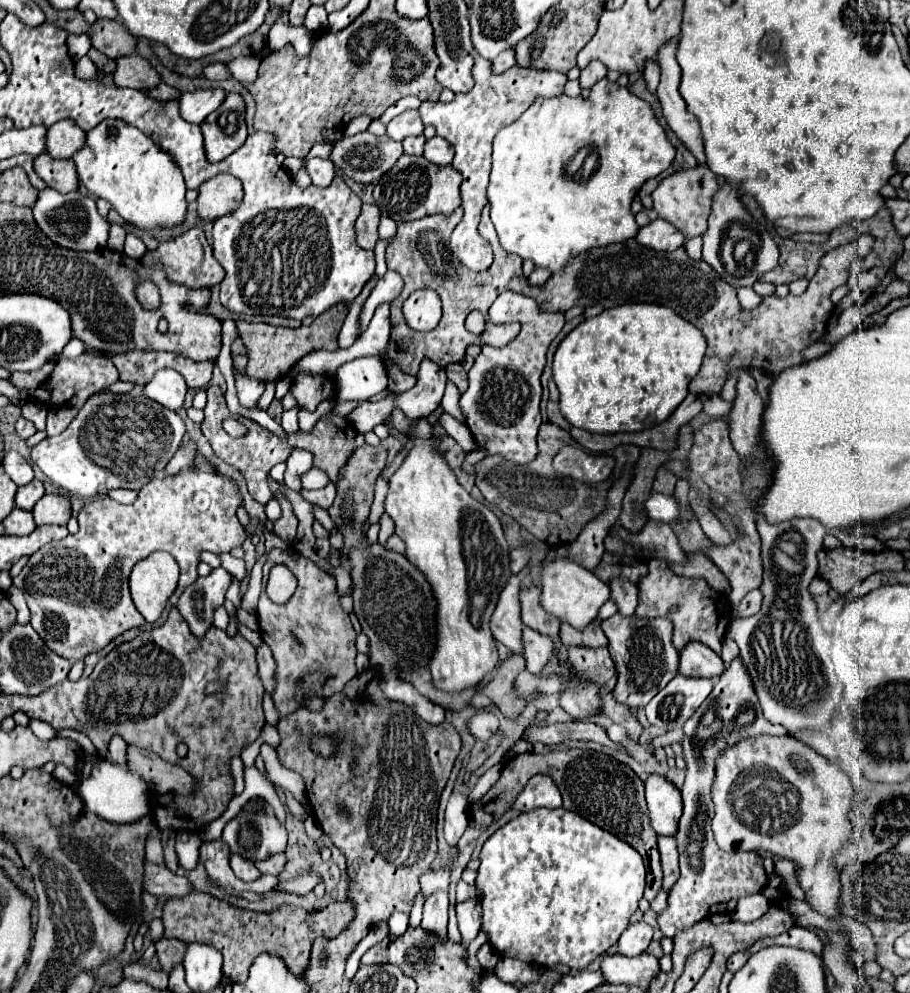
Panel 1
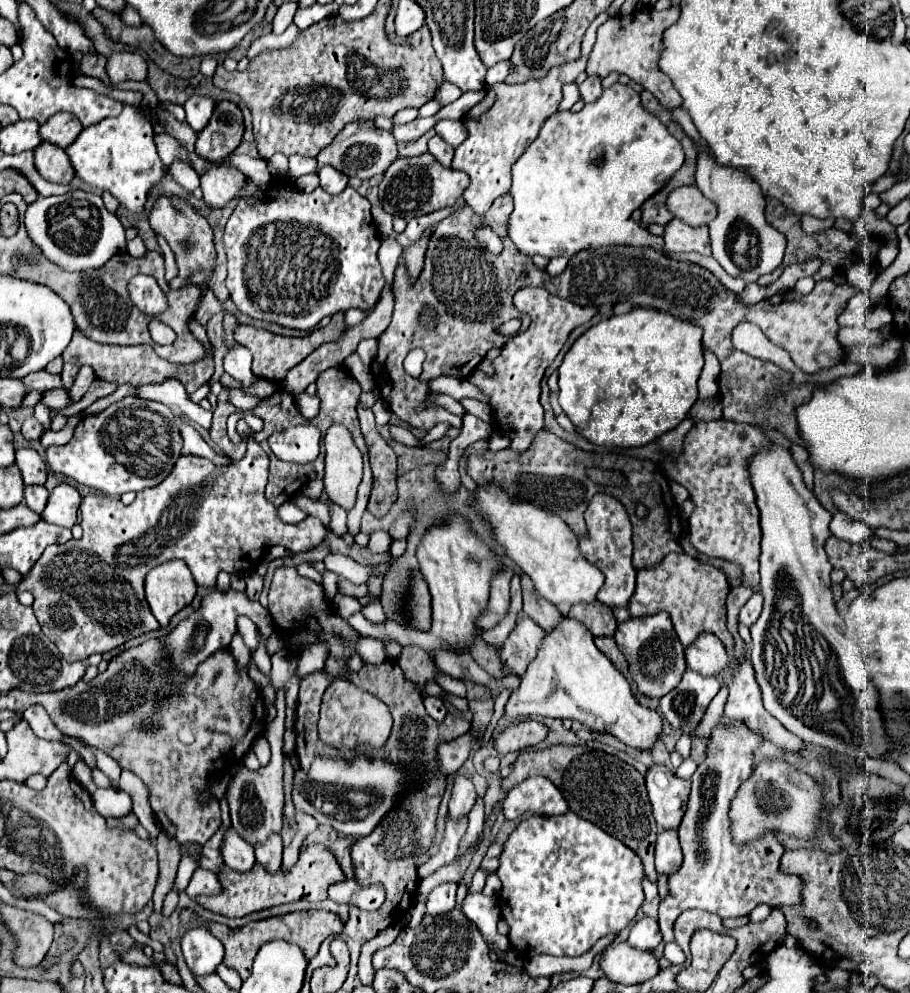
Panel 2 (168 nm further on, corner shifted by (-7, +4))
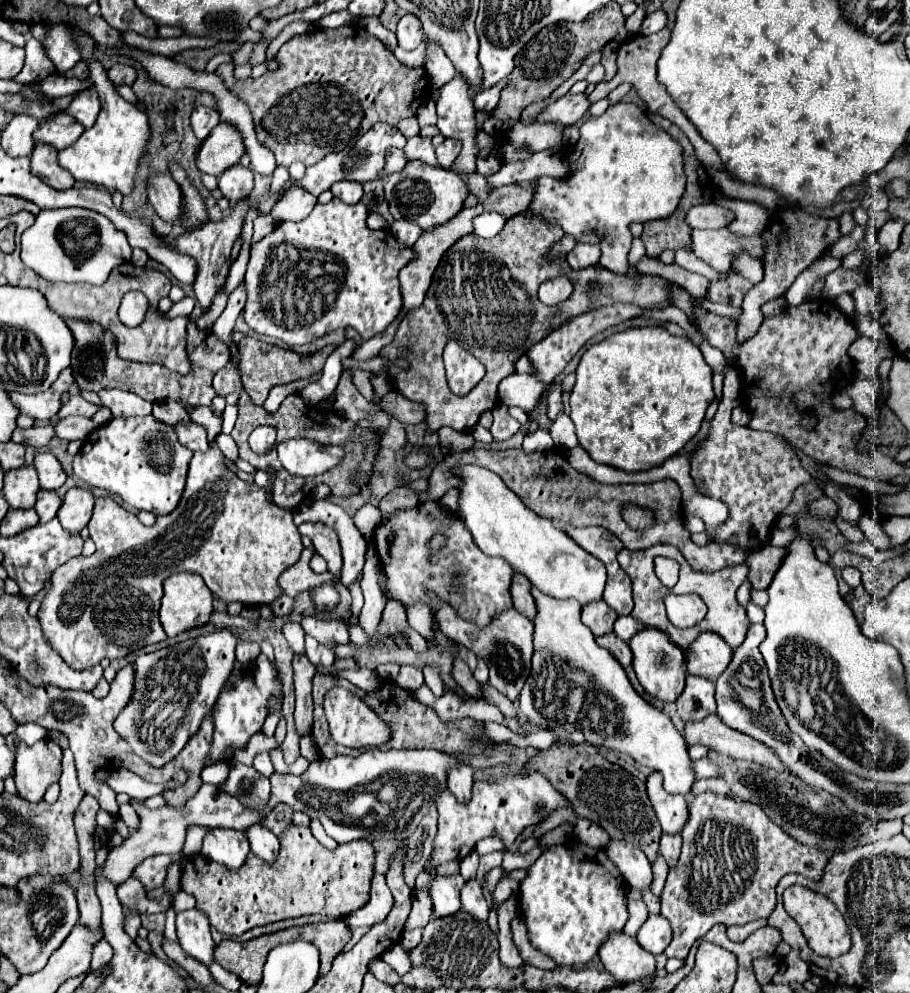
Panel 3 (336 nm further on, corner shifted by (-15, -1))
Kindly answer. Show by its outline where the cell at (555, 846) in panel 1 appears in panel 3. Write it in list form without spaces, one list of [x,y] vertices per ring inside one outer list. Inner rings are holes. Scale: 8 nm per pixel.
[[[580,840],[574,844],[558,844],[554,848],[546,848],[542,856],[528,868],[528,876],[520,882],[518,902],[528,928],[530,944],[542,954],[550,956],[558,966],[588,964],[612,932],[622,932],[630,916],[622,872],[606,856],[604,848],[592,848]]]

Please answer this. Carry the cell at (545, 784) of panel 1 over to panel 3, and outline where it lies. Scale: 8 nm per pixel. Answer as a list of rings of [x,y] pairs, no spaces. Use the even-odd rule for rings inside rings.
[[[518,772],[516,776],[474,782],[472,802],[468,804],[458,804],[452,792],[446,790],[446,794],[440,794],[436,800],[440,818],[438,834],[434,840],[434,852],[430,856],[430,866],[432,870],[436,870],[440,864],[446,864],[450,860],[460,862],[466,854],[472,852],[478,840],[490,836],[492,832],[498,832],[500,838],[504,840],[504,848],[508,848],[526,826],[542,822],[546,816],[550,816],[554,810],[566,804],[568,804],[566,798],[540,772],[530,772],[528,776]]]

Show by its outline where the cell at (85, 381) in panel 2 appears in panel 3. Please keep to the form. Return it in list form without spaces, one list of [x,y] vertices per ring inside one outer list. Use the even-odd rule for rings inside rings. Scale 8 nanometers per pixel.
[[[72,386],[72,390],[74,390],[74,394],[72,394],[70,400],[60,408],[58,418],[66,418],[66,416],[72,415],[86,416],[86,418],[90,418],[90,416],[98,410],[98,406],[92,404],[92,402],[86,402],[84,398],[80,398],[78,392],[76,392],[76,390],[78,390],[76,386]]]

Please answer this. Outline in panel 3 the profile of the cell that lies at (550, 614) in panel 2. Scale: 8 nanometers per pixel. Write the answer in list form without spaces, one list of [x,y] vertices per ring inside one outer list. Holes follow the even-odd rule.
[[[514,574],[512,578],[512,600],[514,600],[514,608],[524,614],[526,618],[536,618],[538,610],[536,610],[536,600],[532,596],[532,582],[528,582],[528,578],[524,578],[522,574]]]

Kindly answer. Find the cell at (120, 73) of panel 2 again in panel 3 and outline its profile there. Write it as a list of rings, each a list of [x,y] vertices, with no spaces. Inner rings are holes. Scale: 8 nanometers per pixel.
[[[116,64],[108,70],[108,76],[112,78],[112,82],[116,86],[122,86],[122,84],[132,86],[136,82],[136,68],[128,66],[128,64]]]

